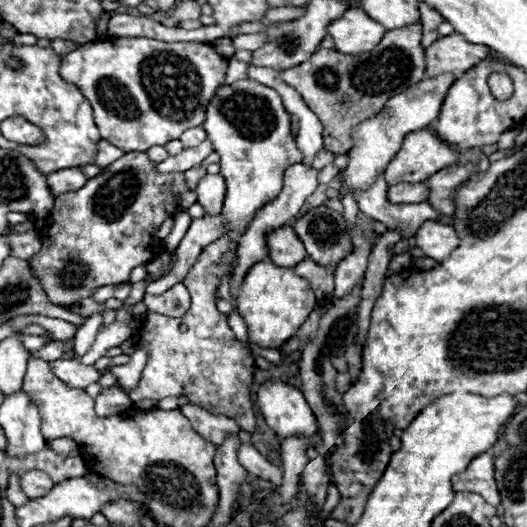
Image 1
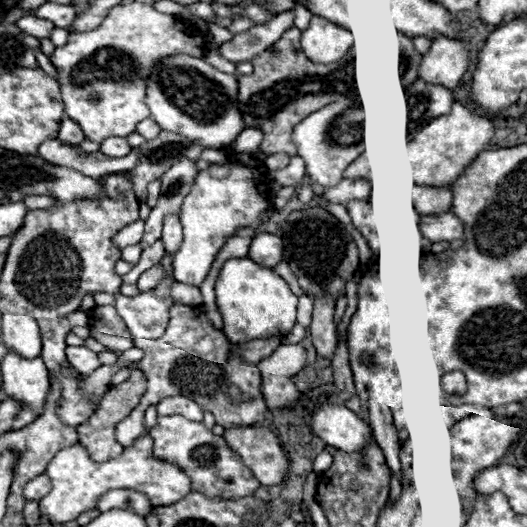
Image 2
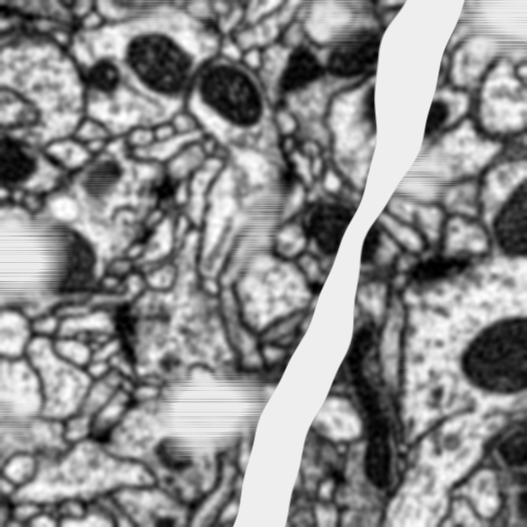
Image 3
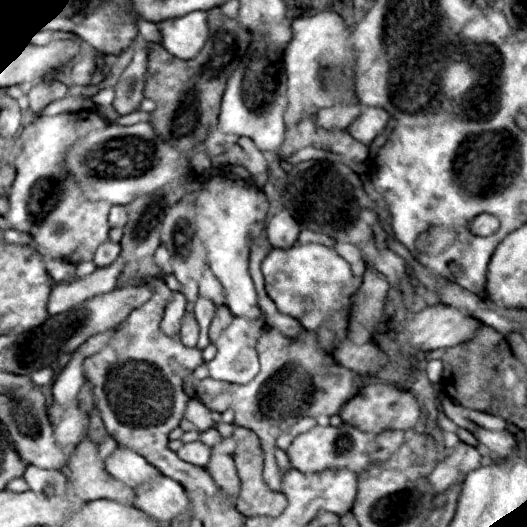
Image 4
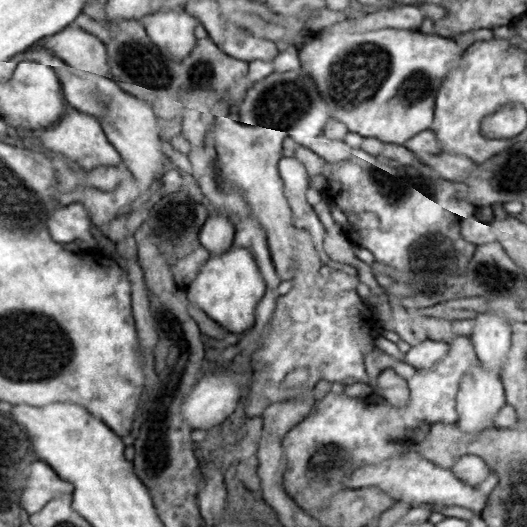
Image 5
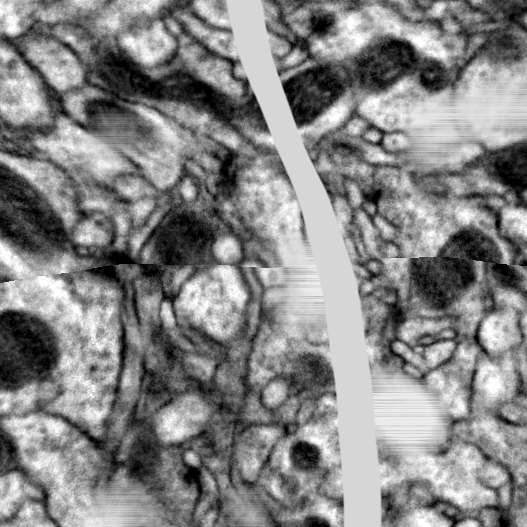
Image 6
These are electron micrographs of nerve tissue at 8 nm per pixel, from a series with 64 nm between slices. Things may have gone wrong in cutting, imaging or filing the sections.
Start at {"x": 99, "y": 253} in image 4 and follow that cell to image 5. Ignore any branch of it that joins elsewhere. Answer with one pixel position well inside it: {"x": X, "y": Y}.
{"x": 370, "y": 146}

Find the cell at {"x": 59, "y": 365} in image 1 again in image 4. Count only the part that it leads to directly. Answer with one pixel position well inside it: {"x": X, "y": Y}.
{"x": 195, "y": 453}

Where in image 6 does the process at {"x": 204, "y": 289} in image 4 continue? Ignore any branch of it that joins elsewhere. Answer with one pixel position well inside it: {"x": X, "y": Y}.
{"x": 342, "y": 216}

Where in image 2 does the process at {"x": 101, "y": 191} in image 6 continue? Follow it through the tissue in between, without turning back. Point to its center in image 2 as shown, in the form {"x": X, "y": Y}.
{"x": 430, "y": 200}

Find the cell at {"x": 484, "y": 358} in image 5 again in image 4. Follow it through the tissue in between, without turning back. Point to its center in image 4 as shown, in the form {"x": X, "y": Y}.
{"x": 128, "y": 466}

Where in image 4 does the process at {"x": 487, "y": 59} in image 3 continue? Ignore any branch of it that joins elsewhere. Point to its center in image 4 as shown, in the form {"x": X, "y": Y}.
{"x": 262, "y": 7}

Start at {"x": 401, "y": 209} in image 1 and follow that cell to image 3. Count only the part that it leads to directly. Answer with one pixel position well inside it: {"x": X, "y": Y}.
{"x": 427, "y": 218}

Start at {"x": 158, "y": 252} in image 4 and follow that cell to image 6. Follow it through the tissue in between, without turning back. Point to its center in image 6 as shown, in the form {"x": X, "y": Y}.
{"x": 355, "y": 198}

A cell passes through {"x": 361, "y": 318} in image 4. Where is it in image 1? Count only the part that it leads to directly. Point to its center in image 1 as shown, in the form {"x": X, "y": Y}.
{"x": 275, "y": 303}

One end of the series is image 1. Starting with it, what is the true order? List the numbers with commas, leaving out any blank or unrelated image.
1, 5, 3, 6, 2, 4

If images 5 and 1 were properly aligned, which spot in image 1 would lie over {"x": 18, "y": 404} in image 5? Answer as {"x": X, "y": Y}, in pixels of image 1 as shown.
{"x": 507, "y": 395}

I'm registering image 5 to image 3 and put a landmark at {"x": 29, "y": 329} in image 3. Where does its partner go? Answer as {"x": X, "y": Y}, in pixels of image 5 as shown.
{"x": 471, "y": 330}

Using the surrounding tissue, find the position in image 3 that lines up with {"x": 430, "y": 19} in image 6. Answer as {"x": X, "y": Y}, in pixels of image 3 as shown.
{"x": 111, "y": 18}

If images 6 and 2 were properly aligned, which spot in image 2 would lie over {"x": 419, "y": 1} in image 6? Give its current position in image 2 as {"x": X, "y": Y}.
{"x": 87, "y": 6}

